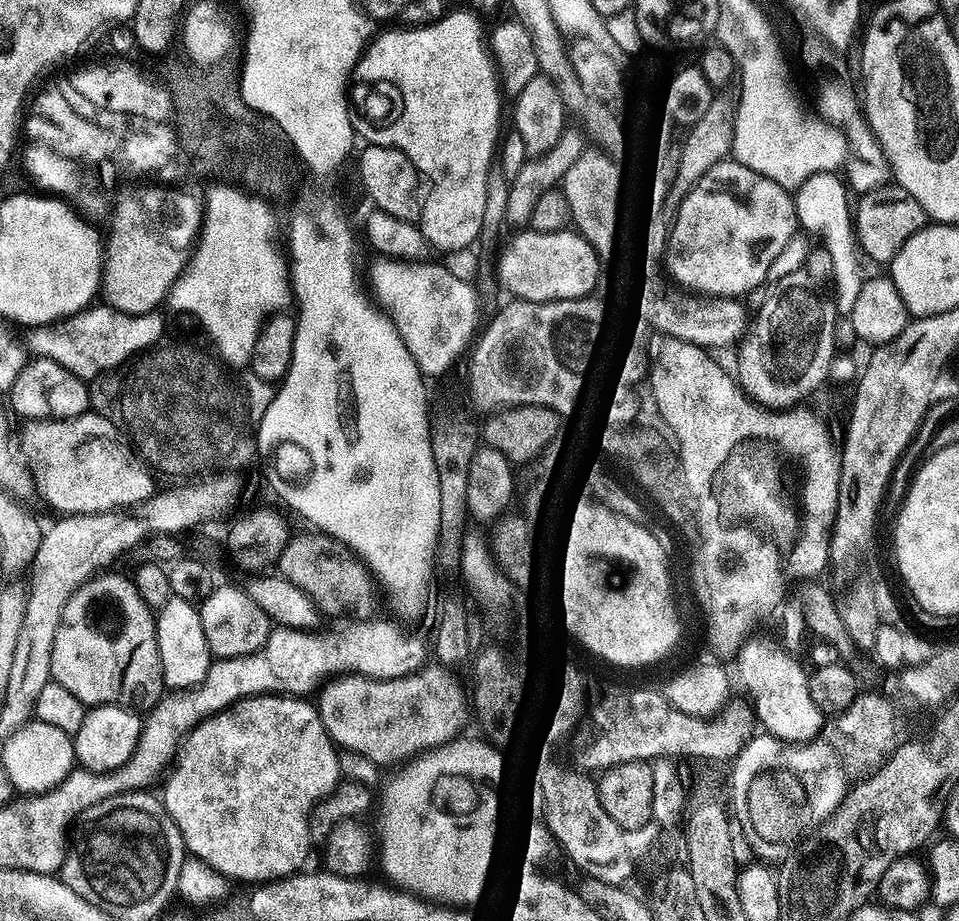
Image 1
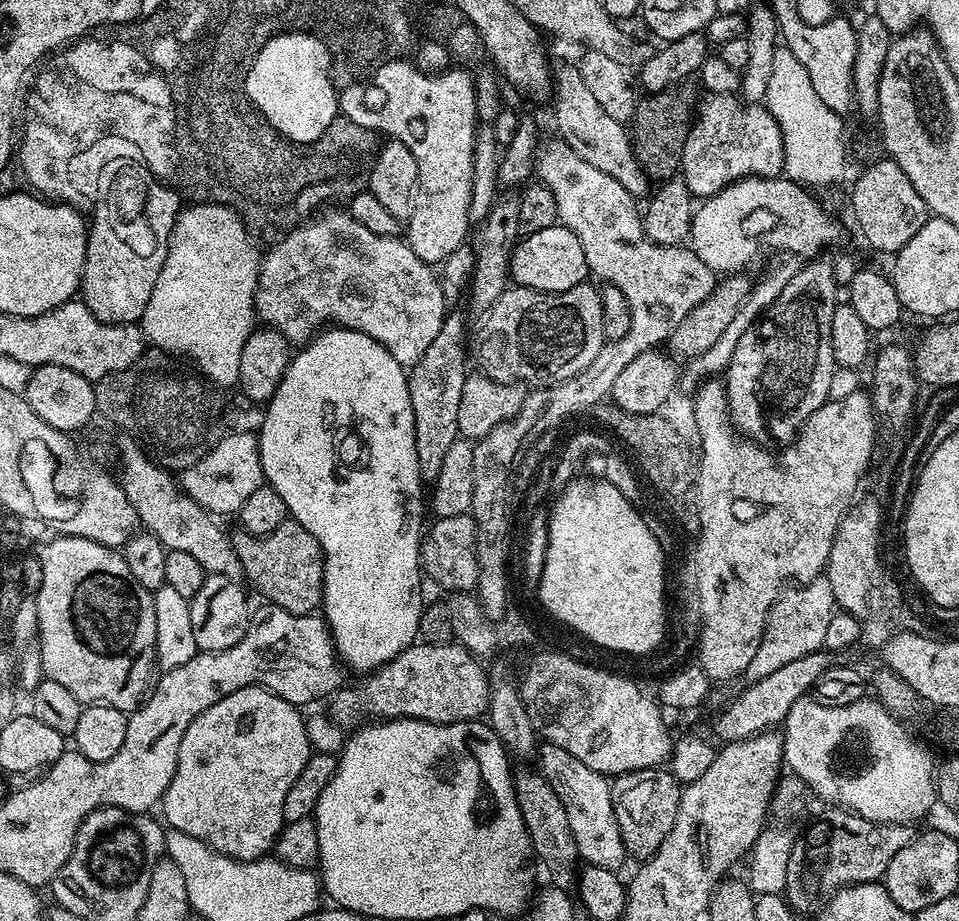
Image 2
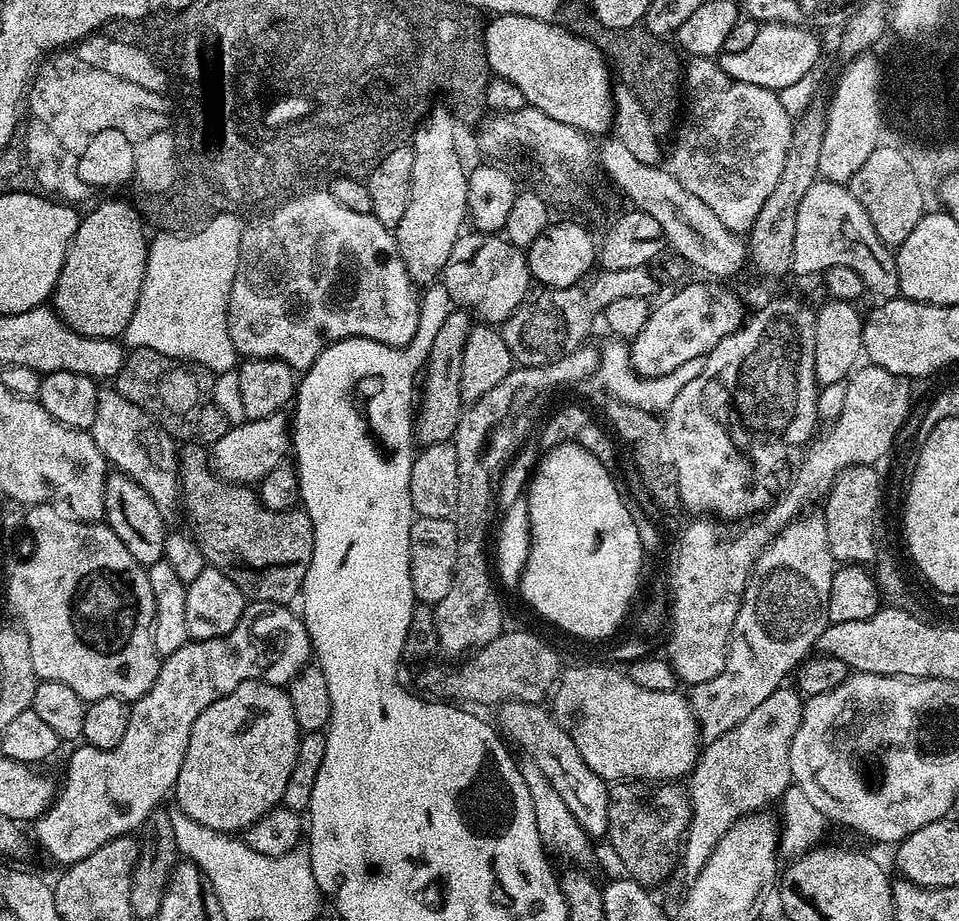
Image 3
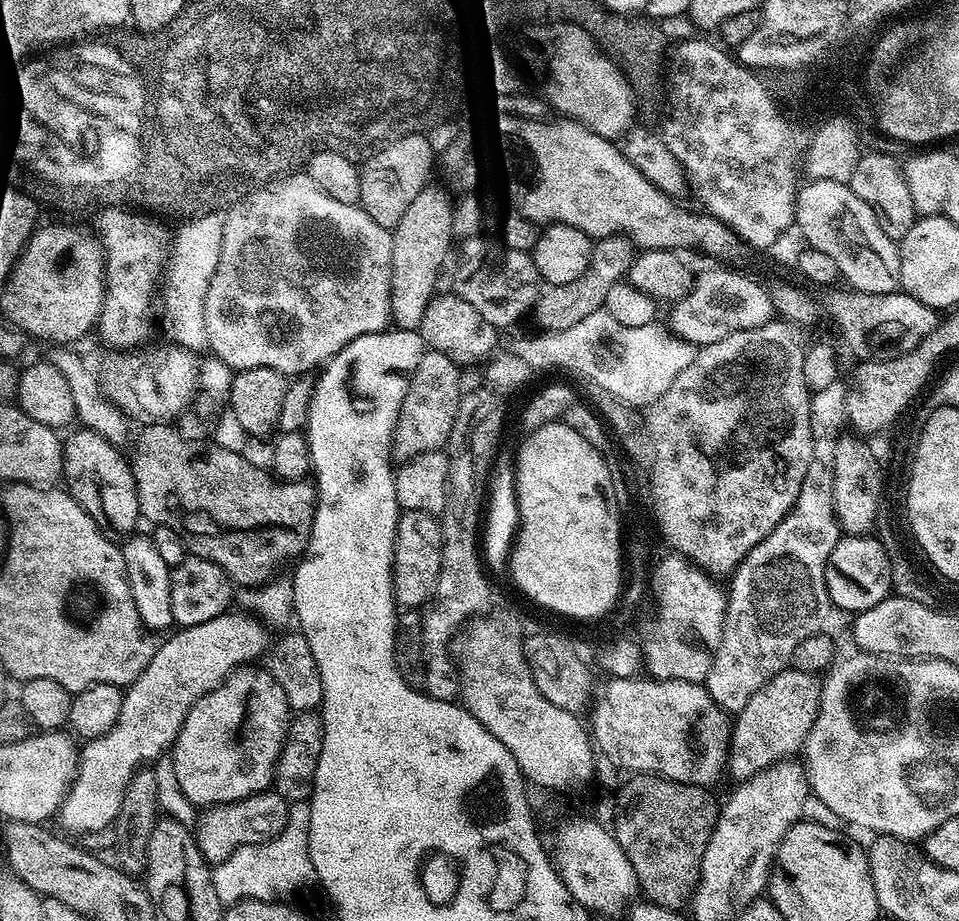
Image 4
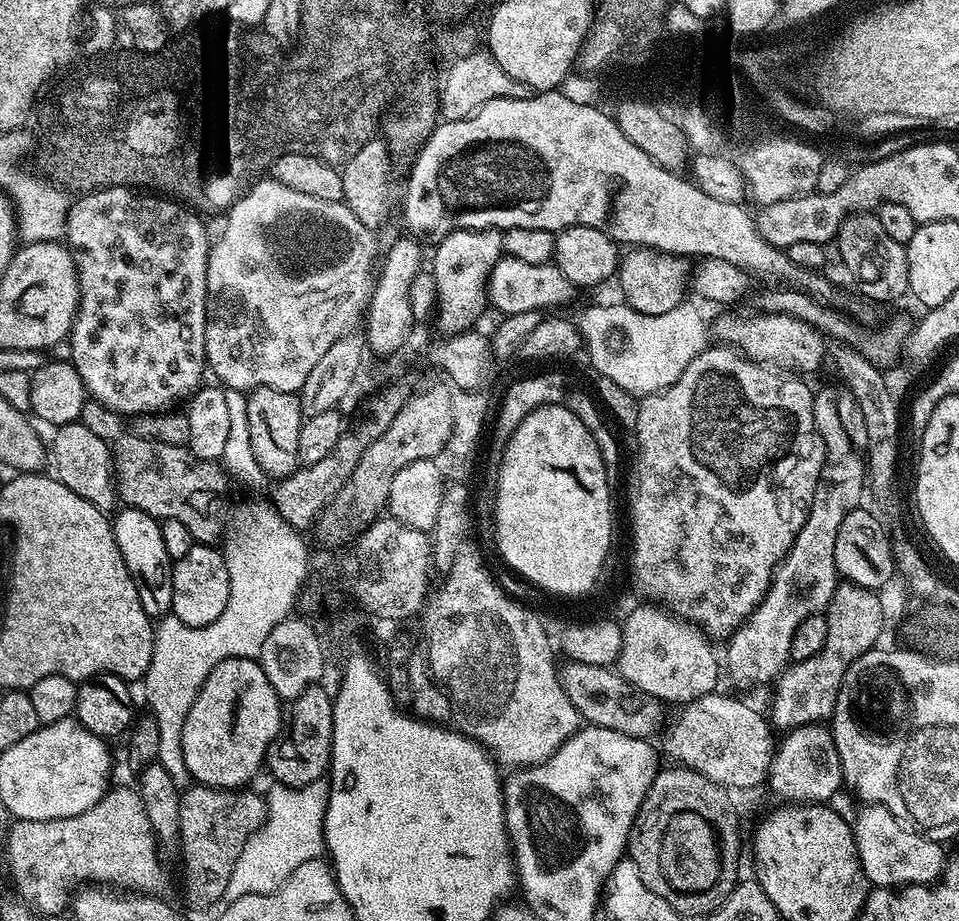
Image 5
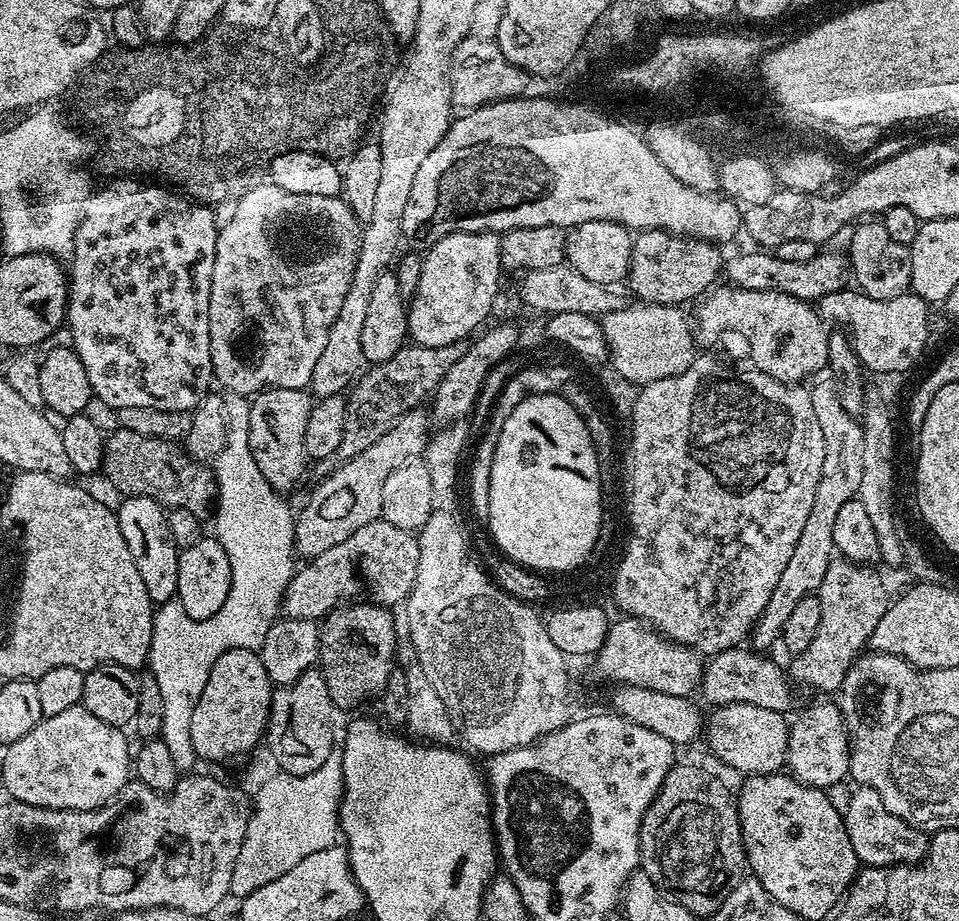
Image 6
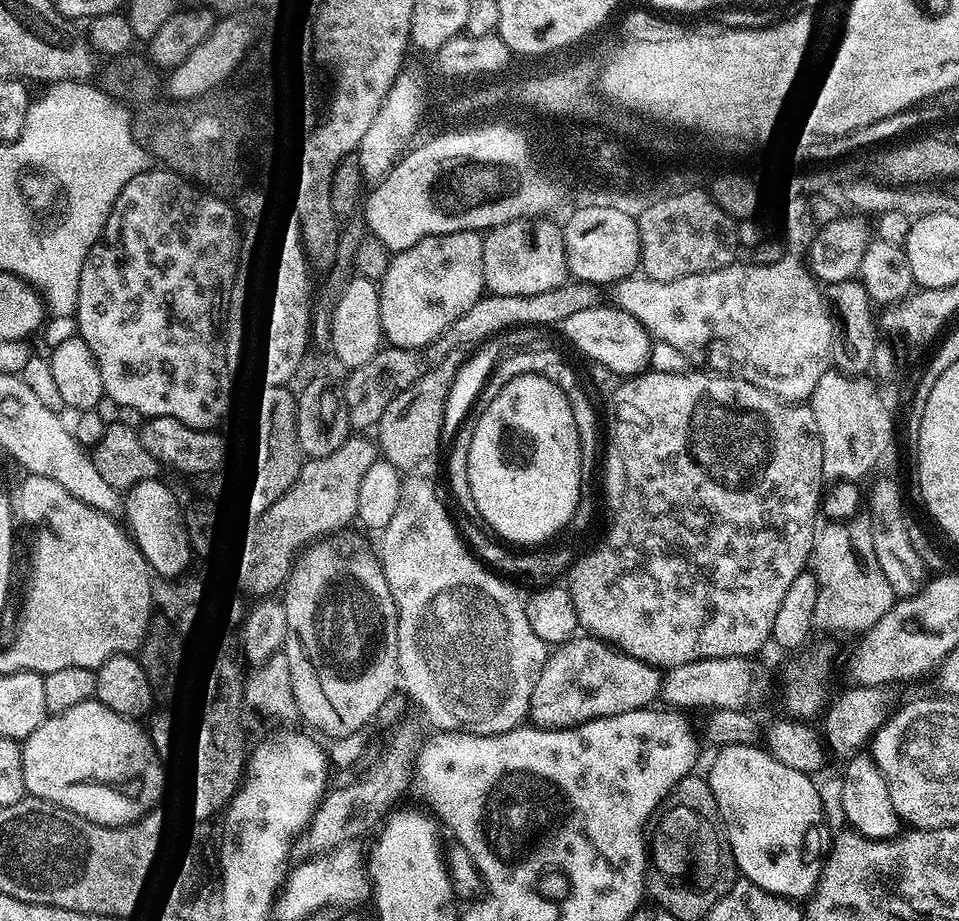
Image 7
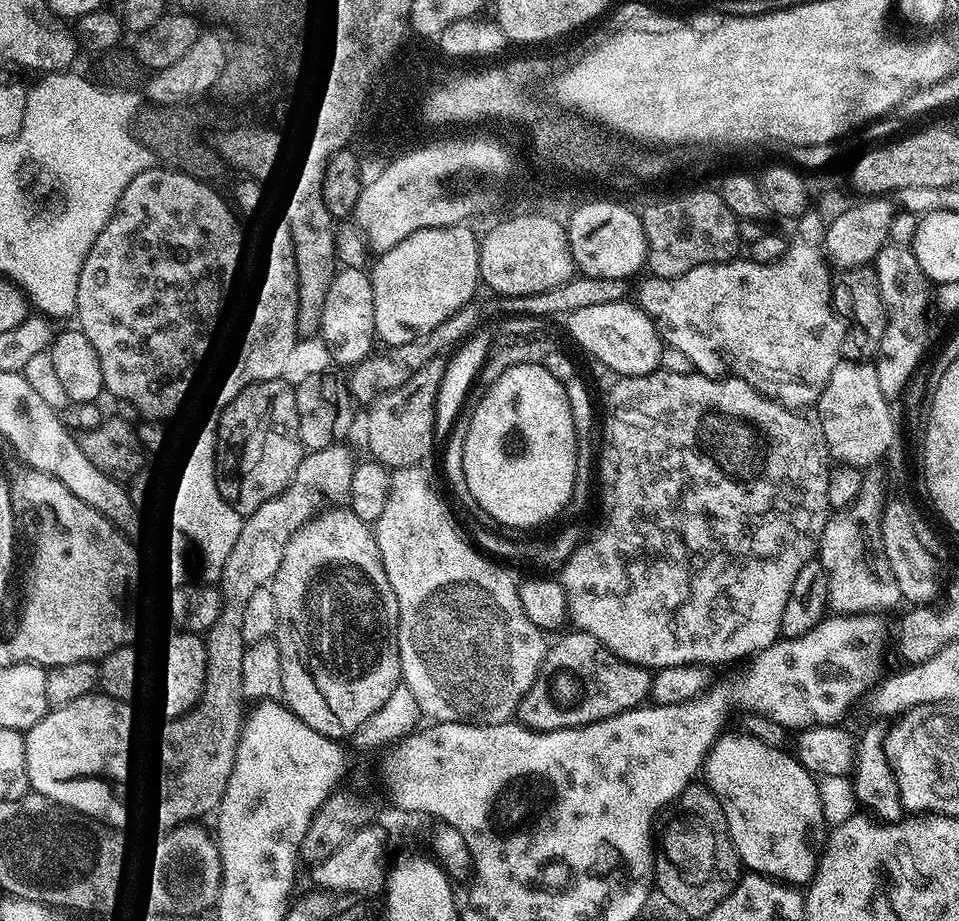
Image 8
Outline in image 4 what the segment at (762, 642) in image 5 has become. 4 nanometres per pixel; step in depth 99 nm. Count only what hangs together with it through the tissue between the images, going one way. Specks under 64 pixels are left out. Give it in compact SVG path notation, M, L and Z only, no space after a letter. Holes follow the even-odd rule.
M839 379L832 382L830 386L811 393L812 455L815 463L821 464L821 468L819 466L809 468L802 490L796 499L796 505L788 511L788 517L741 562L731 577L732 589L729 587L726 592L724 636L714 654L712 668L706 679L702 681L712 701L725 713L741 712L746 702L750 702L750 698L754 698L754 694L758 694L758 690L762 690L762 686L770 682L770 678L774 678L789 667L798 642L803 642L805 638L810 638L810 634L821 631L828 620L828 611L833 611L834 607L829 600L827 590L827 568L831 552L842 537L842 529L836 519L837 504L832 496L832 483L836 481L832 467L834 467L835 444L849 423L849 393L849 385L844 385Z

